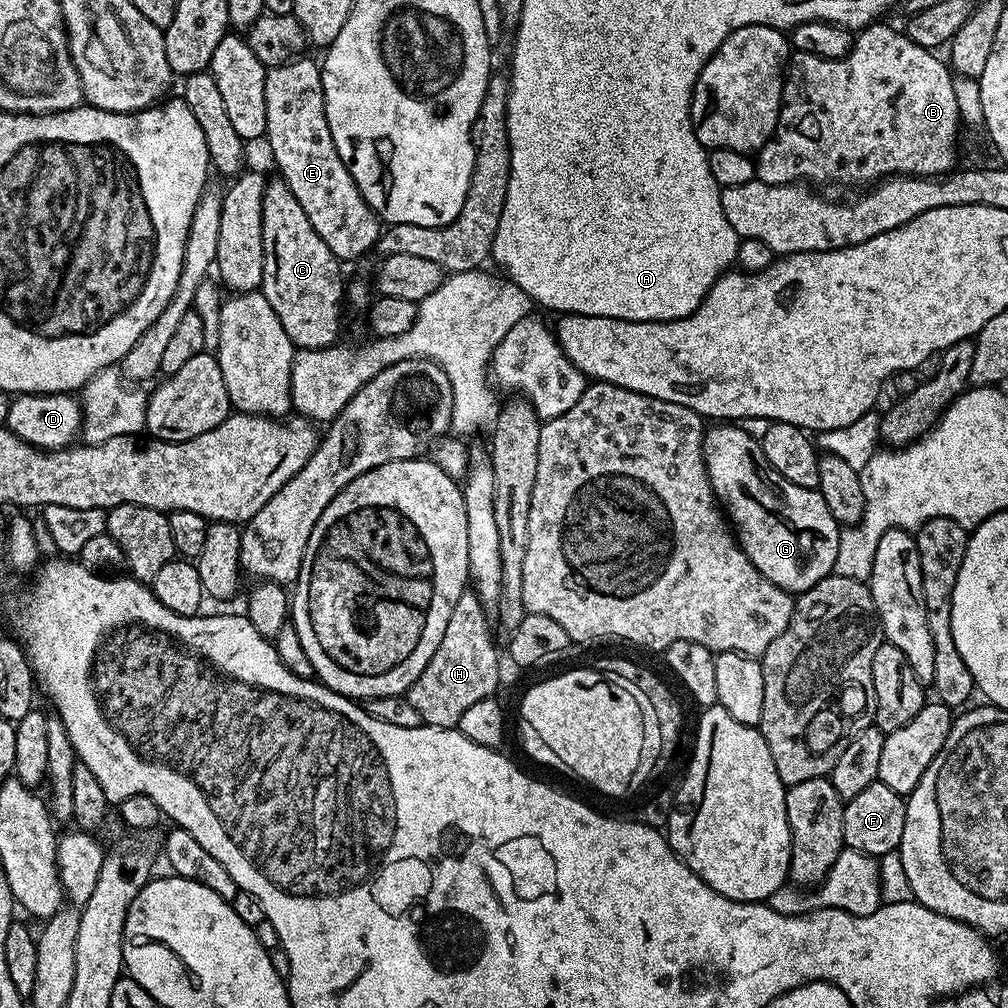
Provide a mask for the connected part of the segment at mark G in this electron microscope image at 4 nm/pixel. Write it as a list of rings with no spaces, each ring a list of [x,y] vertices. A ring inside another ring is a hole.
[[[720,422],[709,427],[704,433],[704,465],[712,493],[734,529],[737,544],[761,576],[783,592],[799,594],[835,573],[842,525],[830,514],[822,493],[815,488],[803,488],[794,486],[794,482],[786,482],[786,478],[782,478],[782,474],[766,462],[766,454],[757,437],[732,422]]]

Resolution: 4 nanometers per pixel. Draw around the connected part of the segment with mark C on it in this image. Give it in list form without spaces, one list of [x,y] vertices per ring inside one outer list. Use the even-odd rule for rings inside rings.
[[[269,179],[264,185],[262,194],[262,246],[264,247],[264,269],[259,291],[263,292],[266,302],[274,306],[274,314],[278,314],[278,322],[282,322],[282,330],[292,339],[293,345],[300,350],[319,350],[331,348],[337,343],[336,335],[340,332],[340,303],[346,300],[346,284],[340,281],[341,261],[322,242],[318,230],[310,226],[310,218],[306,218],[306,210],[302,210],[302,202],[294,198],[294,190],[284,180]]]

